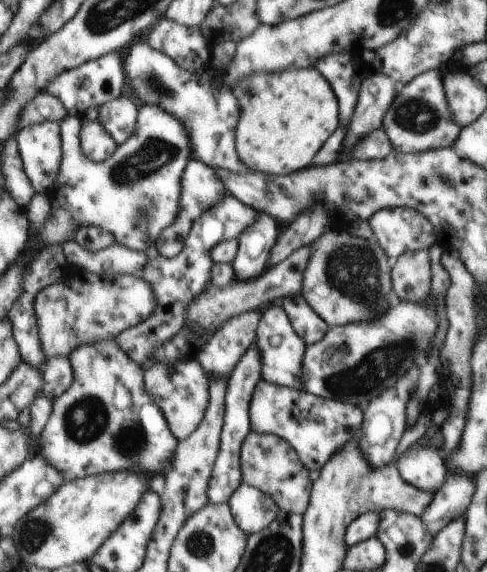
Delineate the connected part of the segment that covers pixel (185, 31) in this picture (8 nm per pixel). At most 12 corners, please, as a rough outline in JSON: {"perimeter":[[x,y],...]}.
{"perimeter":[[171,19],[151,28],[147,43],[189,72],[209,65],[200,27]]}

